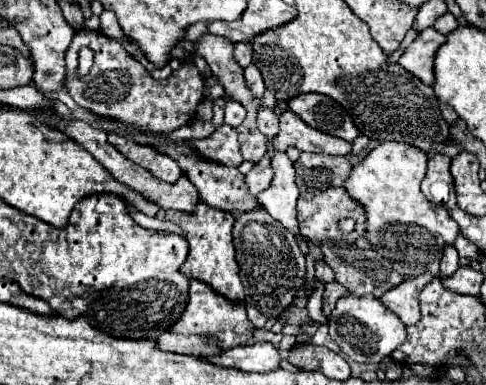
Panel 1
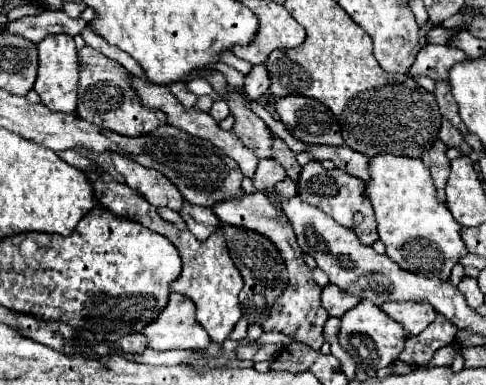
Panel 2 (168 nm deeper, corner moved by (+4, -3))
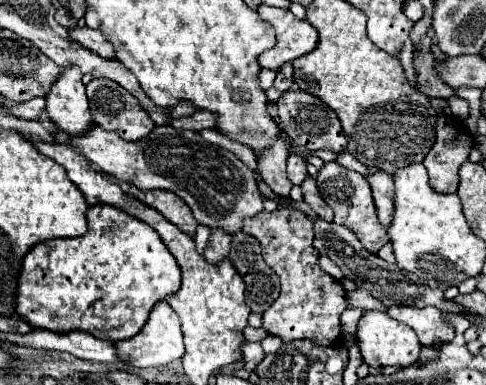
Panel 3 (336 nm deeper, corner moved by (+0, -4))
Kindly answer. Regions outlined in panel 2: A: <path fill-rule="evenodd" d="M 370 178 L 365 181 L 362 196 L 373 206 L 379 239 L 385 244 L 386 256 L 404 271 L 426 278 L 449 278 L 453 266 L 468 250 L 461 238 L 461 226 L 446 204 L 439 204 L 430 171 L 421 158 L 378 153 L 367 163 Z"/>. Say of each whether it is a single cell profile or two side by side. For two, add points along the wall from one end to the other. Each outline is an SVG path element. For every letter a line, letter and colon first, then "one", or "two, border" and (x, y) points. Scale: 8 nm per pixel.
A: one

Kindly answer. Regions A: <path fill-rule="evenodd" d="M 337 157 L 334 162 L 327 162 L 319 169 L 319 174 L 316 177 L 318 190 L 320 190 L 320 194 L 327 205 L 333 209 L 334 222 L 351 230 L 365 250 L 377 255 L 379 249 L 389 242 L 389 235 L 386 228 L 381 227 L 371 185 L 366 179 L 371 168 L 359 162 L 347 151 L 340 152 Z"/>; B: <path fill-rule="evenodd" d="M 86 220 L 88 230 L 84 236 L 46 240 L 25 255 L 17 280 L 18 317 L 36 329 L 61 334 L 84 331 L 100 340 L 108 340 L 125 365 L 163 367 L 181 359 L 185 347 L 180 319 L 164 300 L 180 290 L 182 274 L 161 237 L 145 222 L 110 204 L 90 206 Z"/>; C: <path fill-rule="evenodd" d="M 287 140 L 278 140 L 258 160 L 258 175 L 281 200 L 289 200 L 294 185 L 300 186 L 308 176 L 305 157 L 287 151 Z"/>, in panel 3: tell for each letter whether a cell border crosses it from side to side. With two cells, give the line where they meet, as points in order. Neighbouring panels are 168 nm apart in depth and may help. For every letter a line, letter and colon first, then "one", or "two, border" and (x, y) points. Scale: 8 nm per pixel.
A: two, border (334, 161), (348, 169), (357, 171), (365, 177)
B: two, border (163, 301), (159, 301), (152, 308), (148, 318), (135, 334), (112, 343)
C: two, border (290, 153), (287, 156), (286, 176), (294, 184)

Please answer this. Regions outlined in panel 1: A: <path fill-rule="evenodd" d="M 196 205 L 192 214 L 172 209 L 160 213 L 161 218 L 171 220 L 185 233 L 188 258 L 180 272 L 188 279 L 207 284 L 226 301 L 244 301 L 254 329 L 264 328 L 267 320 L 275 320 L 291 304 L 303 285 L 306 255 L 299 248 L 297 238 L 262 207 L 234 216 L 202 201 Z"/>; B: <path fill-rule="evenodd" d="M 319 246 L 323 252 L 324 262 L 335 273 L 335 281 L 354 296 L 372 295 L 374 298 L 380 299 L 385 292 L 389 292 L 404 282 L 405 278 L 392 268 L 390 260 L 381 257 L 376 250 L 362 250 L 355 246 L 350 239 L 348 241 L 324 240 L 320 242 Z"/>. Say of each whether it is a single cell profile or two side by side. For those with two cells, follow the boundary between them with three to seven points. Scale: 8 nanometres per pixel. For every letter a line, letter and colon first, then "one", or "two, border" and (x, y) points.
A: two, border (235, 216), (231, 229), (231, 241), (238, 265), (239, 277), (243, 286), (244, 300)
B: one

